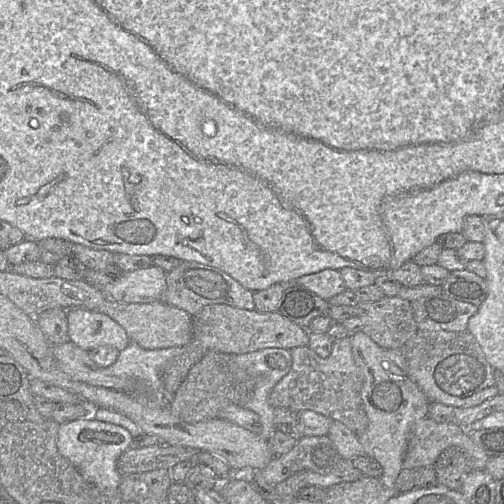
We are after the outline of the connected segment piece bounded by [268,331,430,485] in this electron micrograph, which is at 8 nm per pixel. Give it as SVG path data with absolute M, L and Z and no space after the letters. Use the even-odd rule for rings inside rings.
M364 332L349 334L333 342L331 354L320 357L308 346L291 349L292 366L271 390L268 402L274 408L285 408L295 412L315 411L346 425L358 436L365 455L375 459L383 468L380 479L395 485L403 469L403 461L411 431L421 419L427 416L430 401L418 385L401 370L386 354L386 350L375 343Z

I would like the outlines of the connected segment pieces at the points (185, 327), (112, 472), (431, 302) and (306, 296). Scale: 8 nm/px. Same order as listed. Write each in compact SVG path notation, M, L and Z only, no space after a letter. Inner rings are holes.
M107 297L107 299L104 301L104 303L99 307L99 309L97 310L92 310L92 311L98 311L101 313L105 313L108 316L110 316L111 318L113 318L115 321L117 321L127 332L129 338L138 343L142 348L144 349L148 349L148 350L154 350L154 349L162 349L162 348L169 348L169 347L175 347L175 346L185 346L187 345L191 339L192 339L192 335L193 335L193 316L191 314L189 314L187 311L178 308L176 306L170 305L170 304L166 304L162 301L154 301L154 302L146 302L146 303L125 303L125 302L119 302L115 299L112 299L110 297Z
M84 417L60 424L56 445L58 452L73 464L87 482L101 489L117 490L123 477L117 469L117 461L131 447L132 439L130 432L121 426Z
M445 294L410 301L418 329L422 331L468 331L468 320L476 314L475 304Z
M296 281L278 282L283 284L283 294L277 312L301 327L307 328L311 321L321 315L327 315L329 302Z

